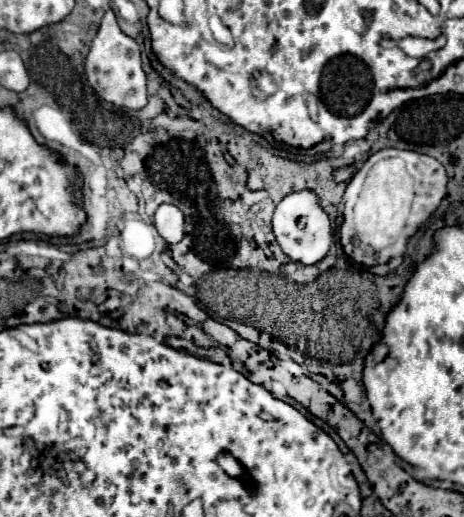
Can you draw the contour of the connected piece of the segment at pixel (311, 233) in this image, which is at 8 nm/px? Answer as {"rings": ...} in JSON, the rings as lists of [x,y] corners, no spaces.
{"rings":[[[296,191],[296,193],[286,195],[274,211],[272,227],[274,227],[274,235],[276,235],[276,241],[282,247],[282,251],[292,261],[298,261],[298,263],[304,263],[304,265],[318,263],[326,255],[328,247],[332,245],[330,219],[320,209],[318,199],[312,191]]]}

